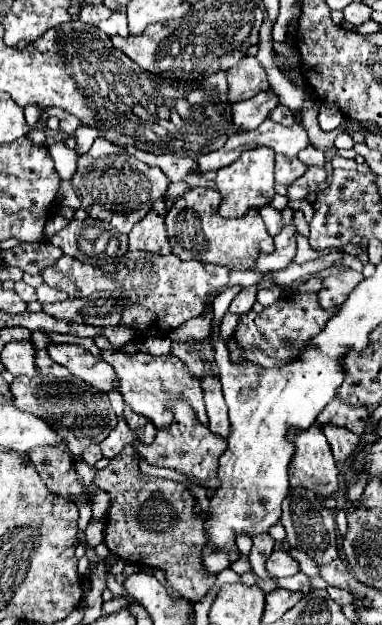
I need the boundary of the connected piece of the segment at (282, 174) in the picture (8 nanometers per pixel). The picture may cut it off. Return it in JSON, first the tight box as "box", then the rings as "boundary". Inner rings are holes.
{"box":[275,155,307,185],"boundary":[[[277,155],[275,157],[275,181],[283,183],[283,185],[291,185],[297,177],[301,177],[305,173],[307,165],[303,161],[299,161],[297,157],[285,157],[285,155]]]}

